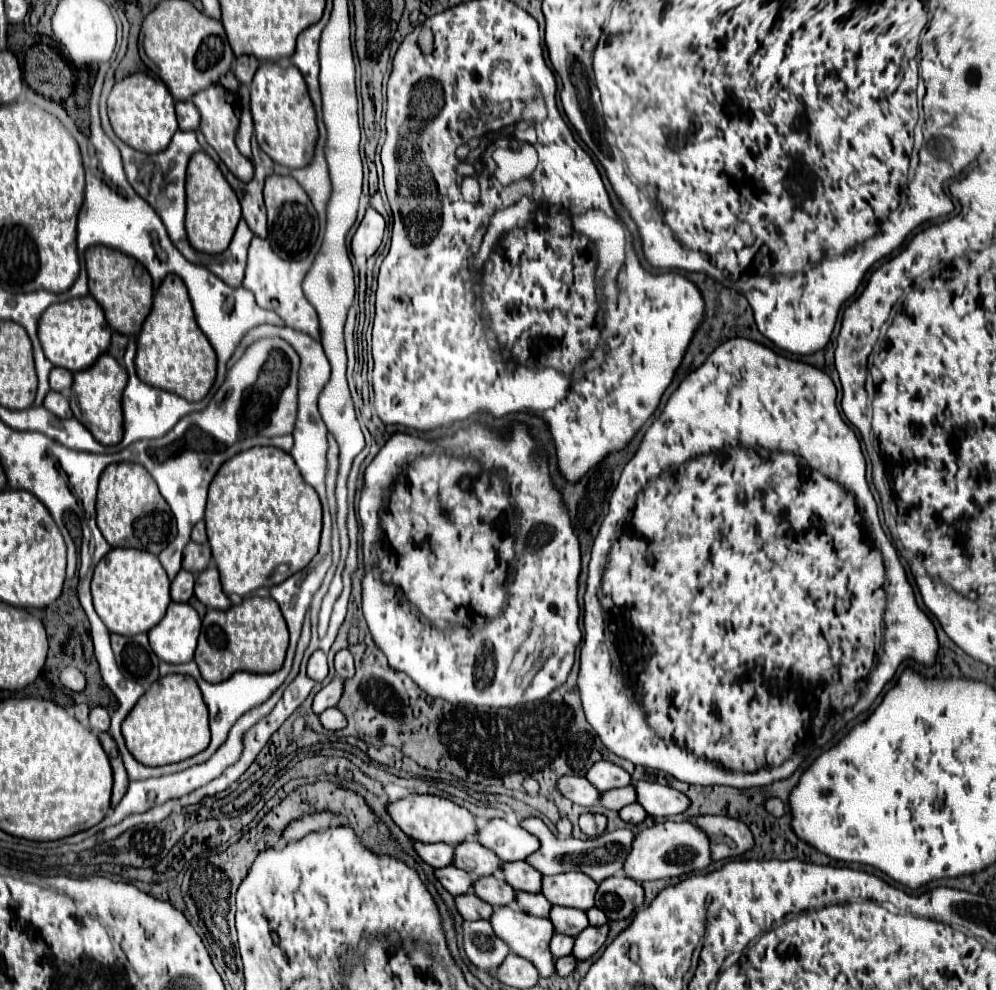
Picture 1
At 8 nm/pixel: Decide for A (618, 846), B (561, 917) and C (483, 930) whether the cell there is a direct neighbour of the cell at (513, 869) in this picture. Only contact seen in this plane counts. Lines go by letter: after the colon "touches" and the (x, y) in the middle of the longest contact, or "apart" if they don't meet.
A: touches (533, 867)
B: apart
C: apart

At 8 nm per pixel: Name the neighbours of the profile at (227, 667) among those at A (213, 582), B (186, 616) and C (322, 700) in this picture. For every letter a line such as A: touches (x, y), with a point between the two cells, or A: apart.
A: touches (219, 609)
B: touches (197, 639)
C: apart

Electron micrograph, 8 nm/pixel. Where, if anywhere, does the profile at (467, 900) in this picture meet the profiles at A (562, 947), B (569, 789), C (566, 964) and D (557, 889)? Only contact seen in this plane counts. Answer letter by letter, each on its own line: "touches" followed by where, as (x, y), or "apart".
A: apart
B: apart
C: apart
D: apart

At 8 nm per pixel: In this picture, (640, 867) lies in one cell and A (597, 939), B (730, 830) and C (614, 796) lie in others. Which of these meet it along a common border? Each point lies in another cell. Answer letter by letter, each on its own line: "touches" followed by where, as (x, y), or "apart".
A: apart
B: touches (705, 835)
C: apart

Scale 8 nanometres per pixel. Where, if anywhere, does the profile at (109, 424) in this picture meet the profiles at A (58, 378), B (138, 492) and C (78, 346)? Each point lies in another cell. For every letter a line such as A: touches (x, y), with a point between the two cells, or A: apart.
A: touches (71, 384)
B: apart
C: touches (91, 364)

